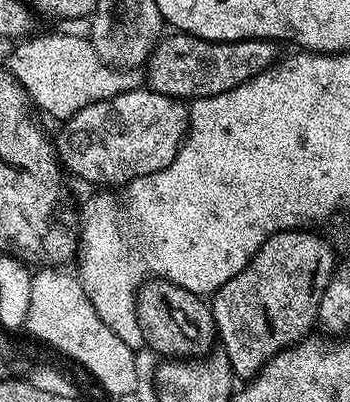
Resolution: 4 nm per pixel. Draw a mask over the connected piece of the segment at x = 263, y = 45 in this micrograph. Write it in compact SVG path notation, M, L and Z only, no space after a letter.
M169 33L156 43L151 58L146 63L146 82L159 94L181 100L195 100L218 96L254 80L278 61L277 43L267 38L251 38L241 42L211 42L193 34Z

